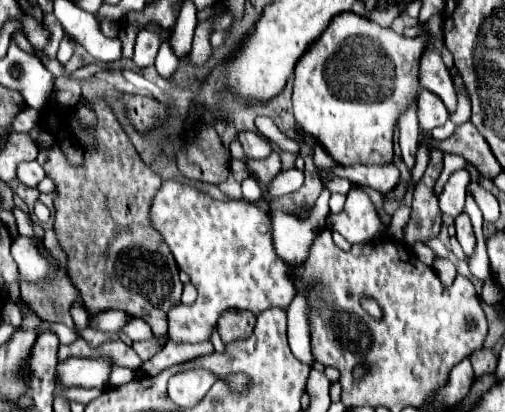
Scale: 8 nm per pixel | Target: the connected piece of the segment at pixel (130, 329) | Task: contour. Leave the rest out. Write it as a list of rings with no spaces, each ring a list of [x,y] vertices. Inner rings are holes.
[[[129,318],[127,324],[121,328],[123,334],[127,334],[131,340],[147,340],[151,338],[151,328],[143,318]]]

